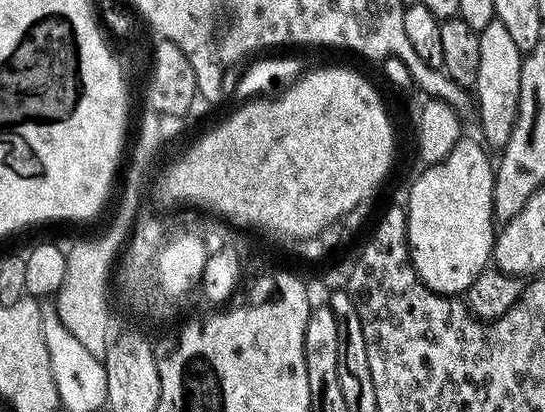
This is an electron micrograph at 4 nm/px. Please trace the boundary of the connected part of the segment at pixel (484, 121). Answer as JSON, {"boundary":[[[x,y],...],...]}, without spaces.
{"boundary":[[[493,19],[487,29],[479,33],[479,77],[475,94],[477,107],[481,110],[481,131],[497,145],[504,145],[509,139],[513,122],[517,120],[519,105],[519,81],[523,53],[515,40],[507,34],[503,21]]]}

